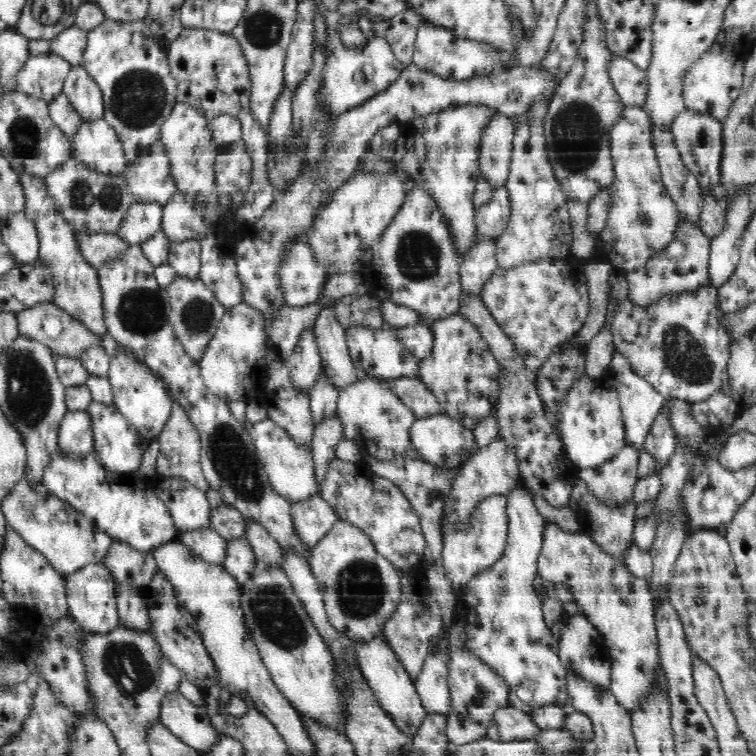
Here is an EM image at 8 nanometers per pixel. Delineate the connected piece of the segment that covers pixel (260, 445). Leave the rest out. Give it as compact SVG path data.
M268 418L254 424L246 423L245 428L250 435L250 439L254 442L256 455L260 459L260 463L264 465L266 475L268 475L274 491L277 491L290 504L319 494L320 488L315 483L312 450L300 448L291 441L286 430L283 430L278 426L278 423Z

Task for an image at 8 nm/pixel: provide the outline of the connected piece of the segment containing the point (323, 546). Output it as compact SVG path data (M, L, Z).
M339 520L312 548L309 566L321 588L329 621L336 630L355 642L368 642L383 633L386 620L401 601L401 576L376 552L367 534Z

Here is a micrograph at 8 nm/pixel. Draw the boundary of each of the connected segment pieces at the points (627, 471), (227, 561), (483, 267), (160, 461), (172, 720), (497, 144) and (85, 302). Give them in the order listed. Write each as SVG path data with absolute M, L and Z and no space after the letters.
M625 446L616 458L609 459L597 470L582 469L578 477L600 503L622 507L633 500L634 487L639 482L639 456L640 451Z
M232 539L227 541L227 549L222 566L238 581L240 586L244 586L251 578L257 560L248 539Z
M477 240L472 244L472 248L462 256L462 261L458 264L458 273L461 276L461 289L463 296L470 296L470 294L478 294L481 292L484 282L492 276L492 272L498 267L496 258L496 241L482 241L480 244Z
M173 398L173 413L170 414L169 422L162 430L159 443L160 453L157 459L157 470L162 478L179 477L204 492L210 489L202 473L202 466L200 466L202 445L200 445L198 430L195 429L194 423L187 417L186 412L175 398Z
M179 690L168 692L162 698L160 708L159 720L164 726L198 752L221 739L208 721L204 707L190 702Z
M497 112L482 134L478 150L481 177L488 181L492 189L500 189L507 184L515 128L515 119Z
M20 172L21 182L24 184L26 195L25 215L34 222L38 230L39 250L38 259L48 263L56 276L57 294L56 304L65 310L71 318L81 322L91 333L102 340L108 329L103 313L103 294L99 285L96 268L90 266L78 250L76 231L63 220L62 213L56 208L55 202L47 194L43 178L32 176L27 172Z

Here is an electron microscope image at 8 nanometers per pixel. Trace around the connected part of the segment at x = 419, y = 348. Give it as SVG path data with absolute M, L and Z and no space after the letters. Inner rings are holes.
M418 323L412 326L396 327L391 332L395 333L403 344L403 348L407 349L416 360L421 361L431 353L434 337L430 326Z

